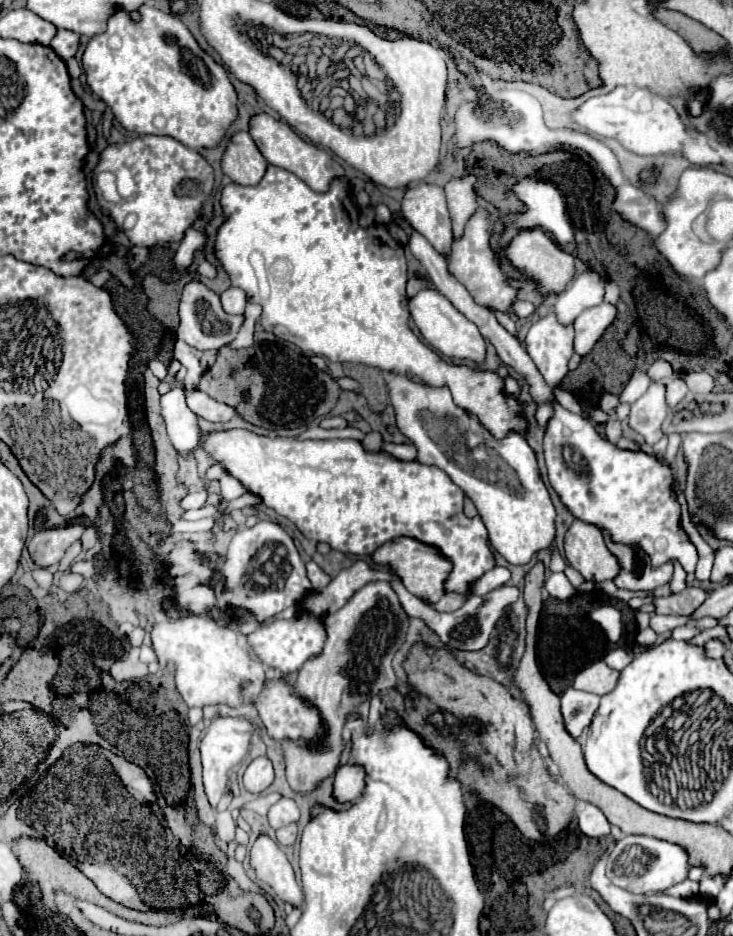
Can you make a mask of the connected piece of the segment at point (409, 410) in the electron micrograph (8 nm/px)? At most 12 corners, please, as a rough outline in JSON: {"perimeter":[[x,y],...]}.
{"perimeter":[[390,375],[420,463],[474,501],[512,565],[554,551],[556,509],[524,435],[498,441],[434,389]]}

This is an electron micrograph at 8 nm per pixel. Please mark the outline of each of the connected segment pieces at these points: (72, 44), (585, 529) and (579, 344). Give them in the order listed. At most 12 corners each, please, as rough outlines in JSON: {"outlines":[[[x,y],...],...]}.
{"outlines":[[[58,29],[50,47],[66,61],[80,49],[74,31]],[[574,521],[564,551],[586,581],[612,581],[620,567],[598,527]],[[600,303],[574,321],[574,353],[586,355],[614,321],[616,307]]]}

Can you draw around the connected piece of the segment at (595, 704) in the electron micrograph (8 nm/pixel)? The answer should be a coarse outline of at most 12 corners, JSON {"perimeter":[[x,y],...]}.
{"perimeter":[[562,693],[566,731],[578,739],[600,707],[594,693]]}

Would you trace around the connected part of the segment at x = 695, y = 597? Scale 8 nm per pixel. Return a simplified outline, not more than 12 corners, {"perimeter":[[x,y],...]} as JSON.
{"perimeter":[[688,587],[668,597],[654,597],[656,613],[690,615],[706,597]]}

